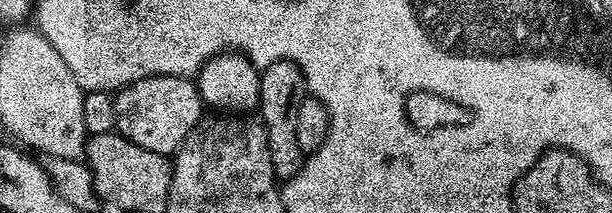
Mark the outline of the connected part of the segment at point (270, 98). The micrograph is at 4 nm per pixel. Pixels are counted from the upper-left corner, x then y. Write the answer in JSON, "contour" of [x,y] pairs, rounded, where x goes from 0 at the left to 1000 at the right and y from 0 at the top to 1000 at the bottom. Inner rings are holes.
{"contour":[[[458,282],[426,315],[420,531],[438,638],[438,714],[444,732],[444,789],[449,822],[461,845],[482,836],[497,775],[497,728],[490,671],[484,657],[484,526],[502,441],[500,380],[484,300]]]}

